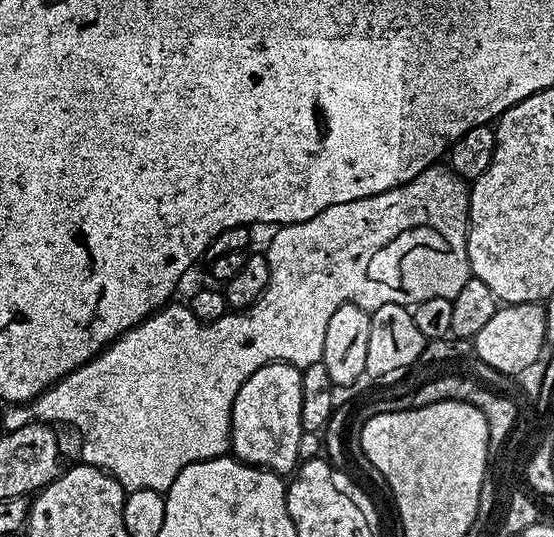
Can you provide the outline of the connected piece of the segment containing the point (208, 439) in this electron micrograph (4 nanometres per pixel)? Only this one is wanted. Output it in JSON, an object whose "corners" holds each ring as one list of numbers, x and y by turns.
{"corners":[[434,165,429,167,419,177,391,189,387,193,379,193,375,197,363,197,359,201,347,201,343,205,331,205,323,209,323,213,315,213,311,221,302,223,286,223,278,226,273,235,273,244,267,250,269,260,269,280,267,289,263,289,255,302,243,311,226,313,210,323,200,323,191,313,191,309,184,302,170,302,168,305,158,307,152,315,135,325,129,331,124,331,109,346,104,347,95,358,87,361,79,369,67,373,58,383,53,383,42,395,37,396,31,404,32,418,39,423,58,425,66,423,69,427,81,431,81,456,80,462,103,469,119,485,125,487,126,492,132,493,139,489,151,489,152,491,166,492,175,481,175,477,187,465,198,463,204,459,217,459,229,451,229,430,231,429,231,409,235,401,235,393,259,369,264,363,294,363,302,369,315,365,323,357,323,336,327,334,327,321,331,321,331,313,339,309,344,303,354,303,367,312,379,309,379,305,394,303,409,307,419,301,427,301,427,297,447,297,452,299,453,292,458,291,462,283,471,277,469,270,469,254,467,253,467,233,469,232,469,188,466,180,459,178,456,173,450,171,448,166]]}

